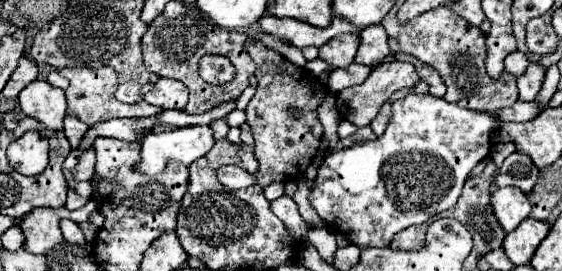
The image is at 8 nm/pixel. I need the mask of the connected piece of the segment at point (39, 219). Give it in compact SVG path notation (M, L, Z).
M89 201L85 207L81 207L77 211L69 211L65 207L33 209L29 215L25 215L25 219L21 223L21 231L25 235L25 251L35 253L35 255L49 255L49 249L53 249L53 245L57 245L57 241L65 239L59 229L59 221L71 219L75 223L83 223L83 221L87 221L91 211L95 211L93 201Z

